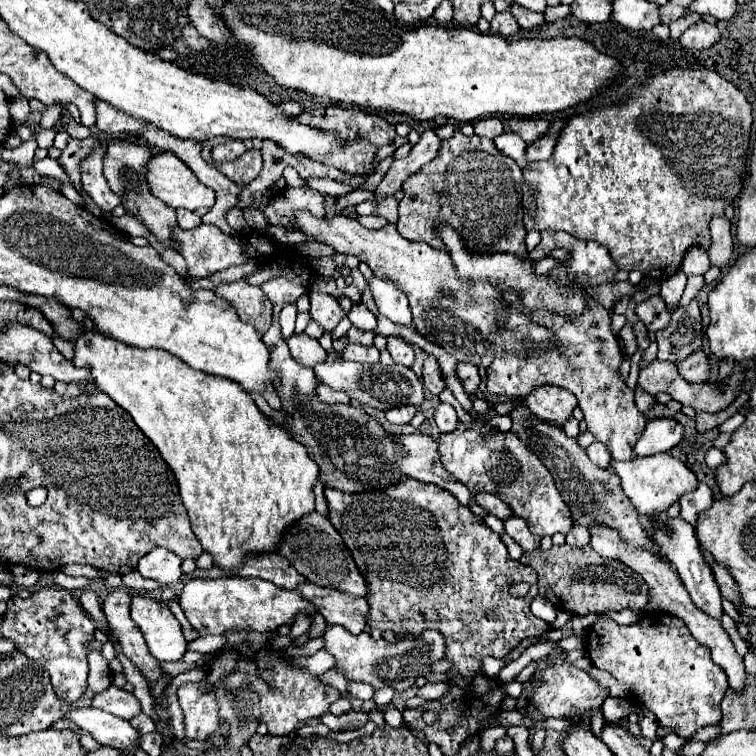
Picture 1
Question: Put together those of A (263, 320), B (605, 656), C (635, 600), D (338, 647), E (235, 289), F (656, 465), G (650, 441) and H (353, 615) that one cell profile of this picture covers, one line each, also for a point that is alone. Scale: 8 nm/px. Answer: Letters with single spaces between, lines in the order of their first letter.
A E
B
C
D
F
G
H

